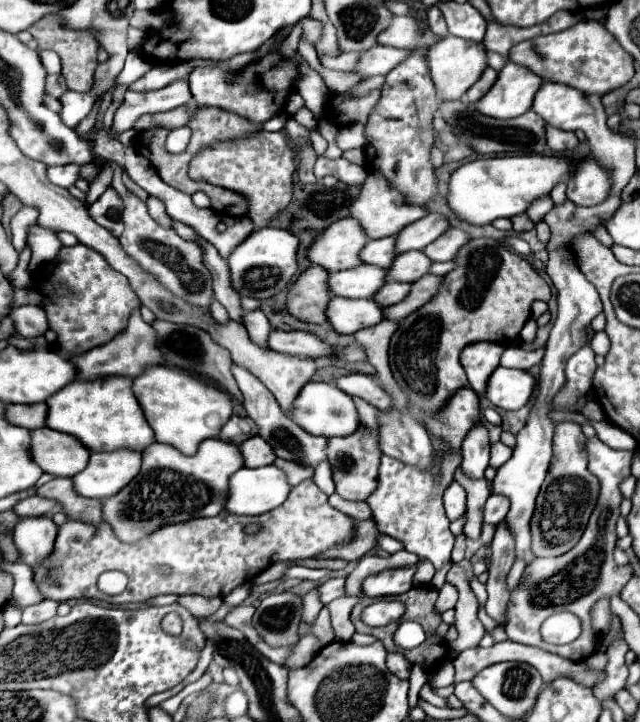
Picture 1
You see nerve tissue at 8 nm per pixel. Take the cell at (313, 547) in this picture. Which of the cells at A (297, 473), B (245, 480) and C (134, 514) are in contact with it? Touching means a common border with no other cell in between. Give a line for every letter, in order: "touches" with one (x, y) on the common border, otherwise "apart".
A: touches (301, 481)
B: touches (257, 514)
C: touches (156, 530)

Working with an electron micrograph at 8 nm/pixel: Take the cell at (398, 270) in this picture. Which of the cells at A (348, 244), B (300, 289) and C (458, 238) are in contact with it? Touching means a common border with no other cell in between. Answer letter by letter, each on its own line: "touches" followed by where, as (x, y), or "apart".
A: apart
B: apart
C: touches (426, 256)

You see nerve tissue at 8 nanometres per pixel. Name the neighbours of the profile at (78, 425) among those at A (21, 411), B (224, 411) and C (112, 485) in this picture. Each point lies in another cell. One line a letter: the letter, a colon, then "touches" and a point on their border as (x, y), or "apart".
A: touches (46, 413)
B: touches (142, 411)
C: touches (117, 450)

